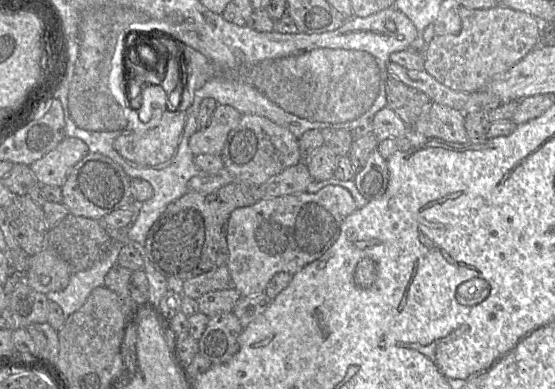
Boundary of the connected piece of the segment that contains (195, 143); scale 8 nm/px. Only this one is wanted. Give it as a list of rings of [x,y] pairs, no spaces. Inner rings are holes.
[[[218,104],[208,125],[189,138],[189,148],[194,156],[221,155],[229,132],[237,125],[242,113],[230,105]]]

